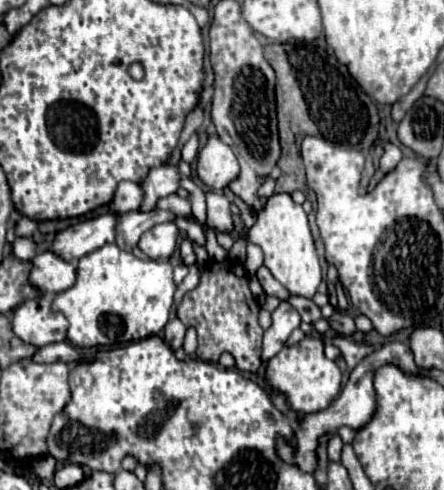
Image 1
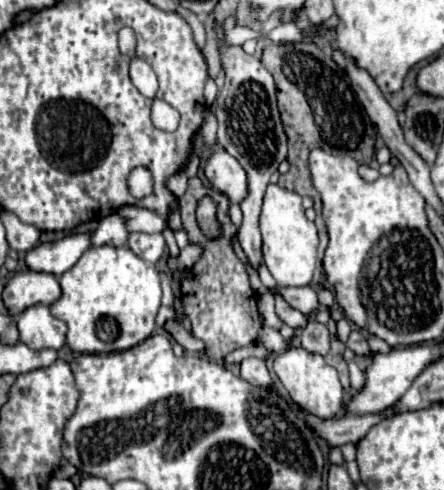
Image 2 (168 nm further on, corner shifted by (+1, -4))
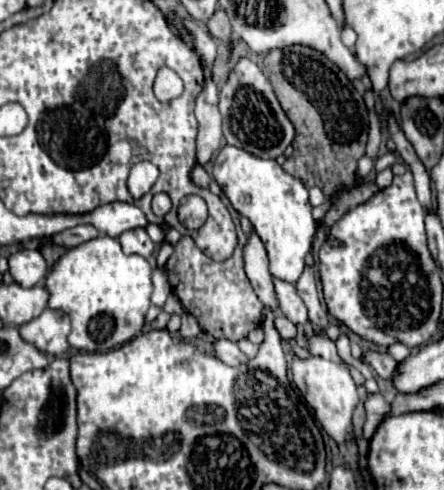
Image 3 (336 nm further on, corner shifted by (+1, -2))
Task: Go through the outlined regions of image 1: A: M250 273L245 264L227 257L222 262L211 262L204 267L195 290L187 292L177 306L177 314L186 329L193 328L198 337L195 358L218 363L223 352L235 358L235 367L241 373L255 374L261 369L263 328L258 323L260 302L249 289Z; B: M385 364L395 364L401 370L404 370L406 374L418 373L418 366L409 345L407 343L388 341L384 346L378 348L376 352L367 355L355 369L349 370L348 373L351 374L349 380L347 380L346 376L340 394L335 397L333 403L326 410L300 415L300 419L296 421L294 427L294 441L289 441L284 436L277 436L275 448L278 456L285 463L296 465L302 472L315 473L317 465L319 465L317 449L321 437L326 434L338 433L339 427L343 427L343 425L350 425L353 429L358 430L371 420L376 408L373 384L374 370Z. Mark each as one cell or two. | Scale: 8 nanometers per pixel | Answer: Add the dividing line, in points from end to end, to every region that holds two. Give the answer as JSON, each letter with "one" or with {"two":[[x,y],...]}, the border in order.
{"A":"one","B":"one"}

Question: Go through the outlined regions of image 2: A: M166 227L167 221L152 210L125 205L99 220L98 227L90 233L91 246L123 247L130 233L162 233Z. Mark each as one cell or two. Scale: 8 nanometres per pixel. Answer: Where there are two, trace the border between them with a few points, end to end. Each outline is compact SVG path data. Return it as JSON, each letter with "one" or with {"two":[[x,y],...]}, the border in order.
{"A":{"two":[[116,212],[126,221],[126,227],[130,232]]}}

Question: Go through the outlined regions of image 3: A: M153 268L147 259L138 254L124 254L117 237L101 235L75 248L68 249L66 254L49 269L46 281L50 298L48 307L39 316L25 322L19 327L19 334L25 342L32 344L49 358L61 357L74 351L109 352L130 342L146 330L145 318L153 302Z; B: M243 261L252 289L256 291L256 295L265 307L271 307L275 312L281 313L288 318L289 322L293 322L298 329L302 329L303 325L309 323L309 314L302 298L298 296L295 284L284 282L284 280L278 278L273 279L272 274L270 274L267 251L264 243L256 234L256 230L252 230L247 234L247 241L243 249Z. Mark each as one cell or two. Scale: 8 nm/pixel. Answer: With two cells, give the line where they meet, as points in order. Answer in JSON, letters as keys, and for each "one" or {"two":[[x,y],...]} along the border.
{"A":{"two":[[47,308],[59,309],[68,317],[70,330],[66,340],[72,350]]},"B":{"two":[[273,279],[272,289],[278,311]]}}

